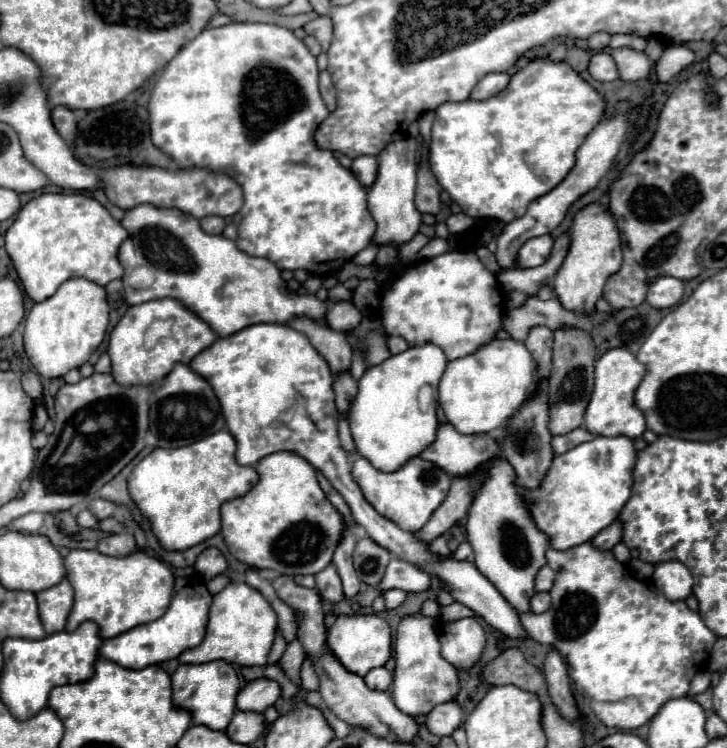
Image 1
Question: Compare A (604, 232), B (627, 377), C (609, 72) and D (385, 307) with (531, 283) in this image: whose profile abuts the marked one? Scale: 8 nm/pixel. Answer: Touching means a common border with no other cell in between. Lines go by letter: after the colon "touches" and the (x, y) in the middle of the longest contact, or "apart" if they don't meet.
A: touches (562, 260)
B: apart
C: apart
D: touches (499, 283)

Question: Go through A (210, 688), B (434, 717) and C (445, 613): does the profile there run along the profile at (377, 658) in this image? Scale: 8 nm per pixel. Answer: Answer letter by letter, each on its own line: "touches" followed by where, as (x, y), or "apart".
A: apart
B: apart
C: apart

